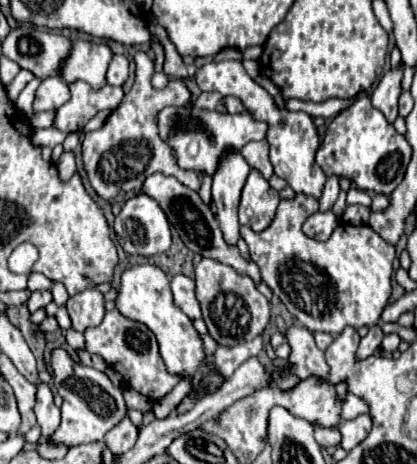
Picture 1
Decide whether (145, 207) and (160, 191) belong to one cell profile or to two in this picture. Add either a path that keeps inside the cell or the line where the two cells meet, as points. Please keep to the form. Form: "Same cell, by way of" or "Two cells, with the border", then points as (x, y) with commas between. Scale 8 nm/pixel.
Two cells, with the border (139, 194), (145, 194), (150, 196), (152, 200), (156, 200), (160, 208), (162, 208), (162, 212), (166, 215), (168, 222), (171, 223), (171, 227)

